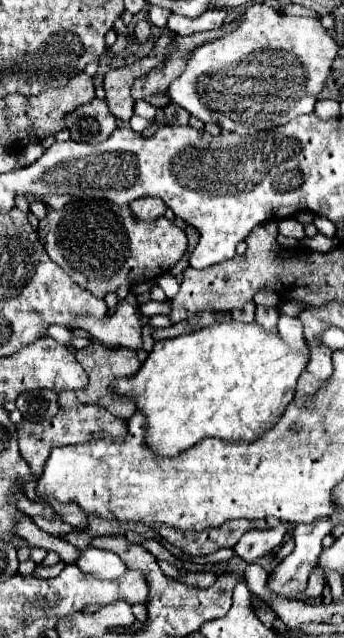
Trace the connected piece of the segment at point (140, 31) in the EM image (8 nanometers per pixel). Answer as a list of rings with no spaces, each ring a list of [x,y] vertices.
[[[139,20],[139,22],[135,24],[135,28],[133,28],[133,36],[135,36],[135,40],[137,40],[137,42],[147,42],[149,34],[151,34],[151,26],[149,26],[149,22],[147,22],[147,20]]]

